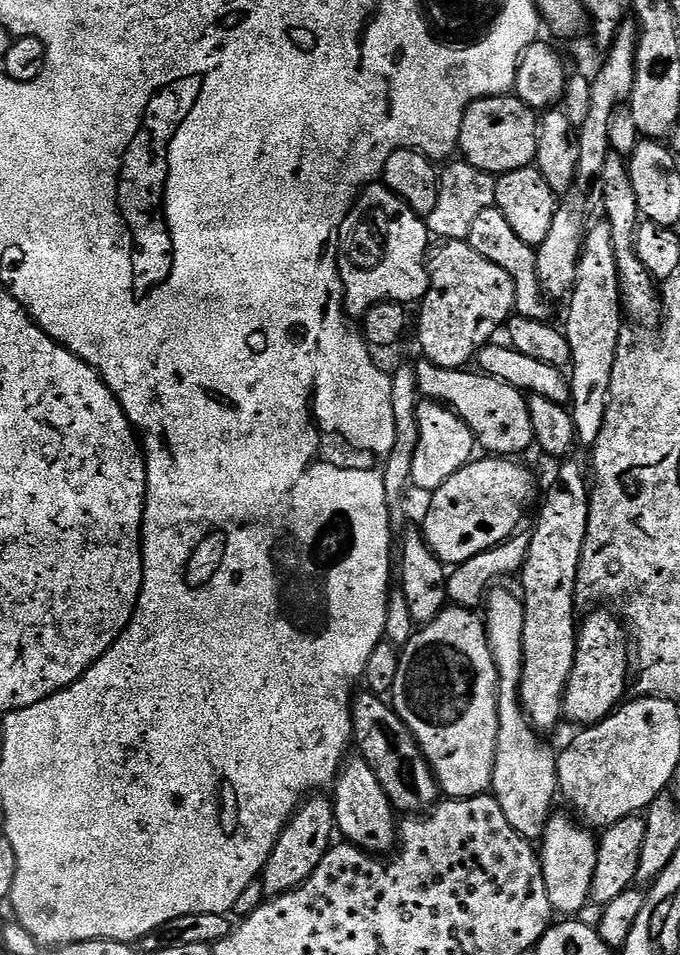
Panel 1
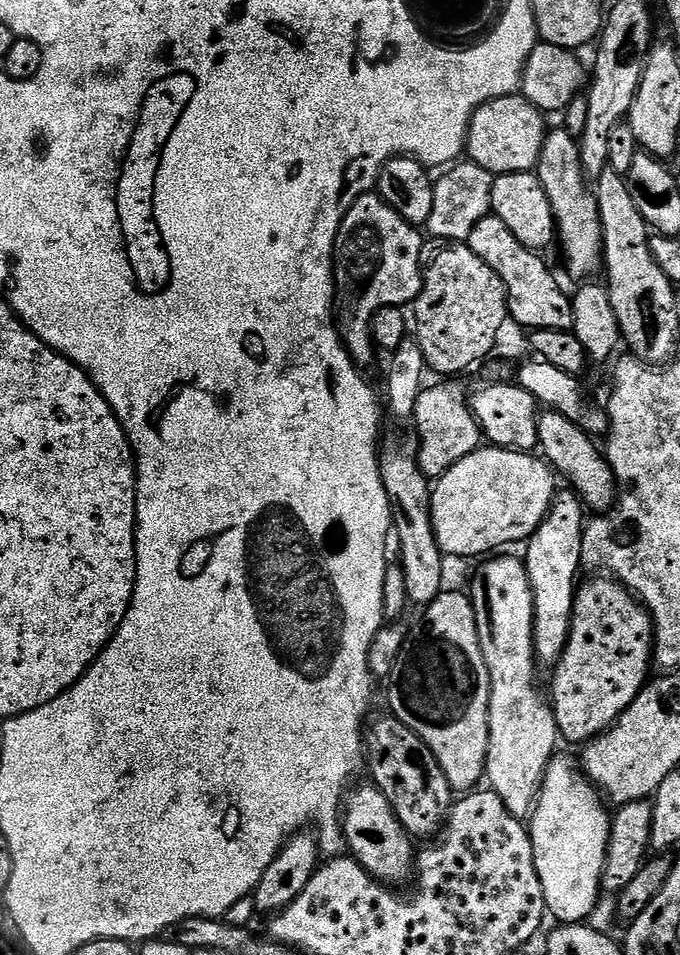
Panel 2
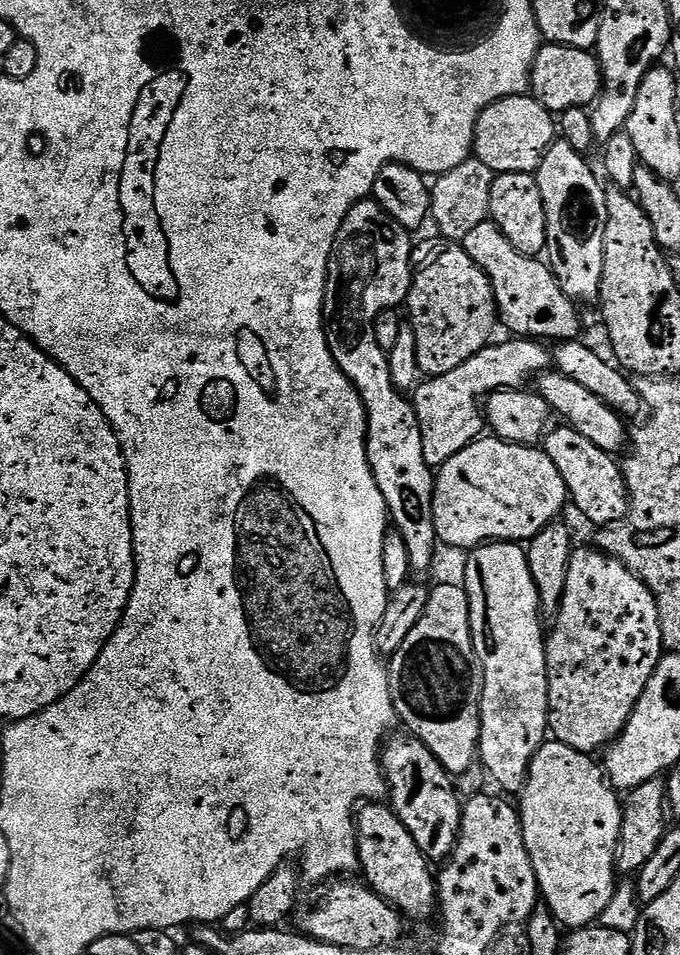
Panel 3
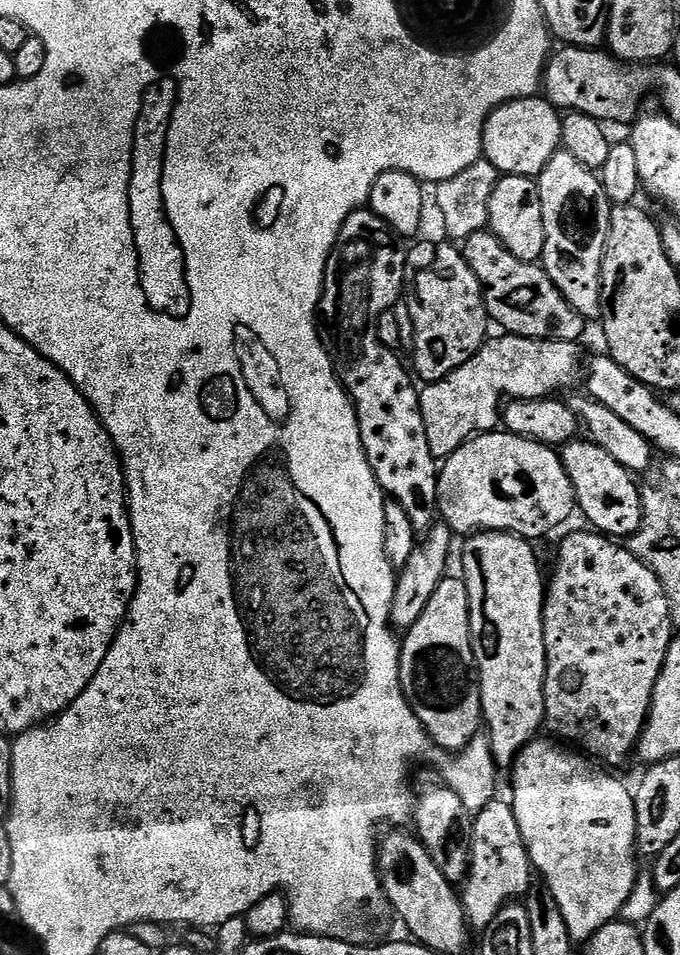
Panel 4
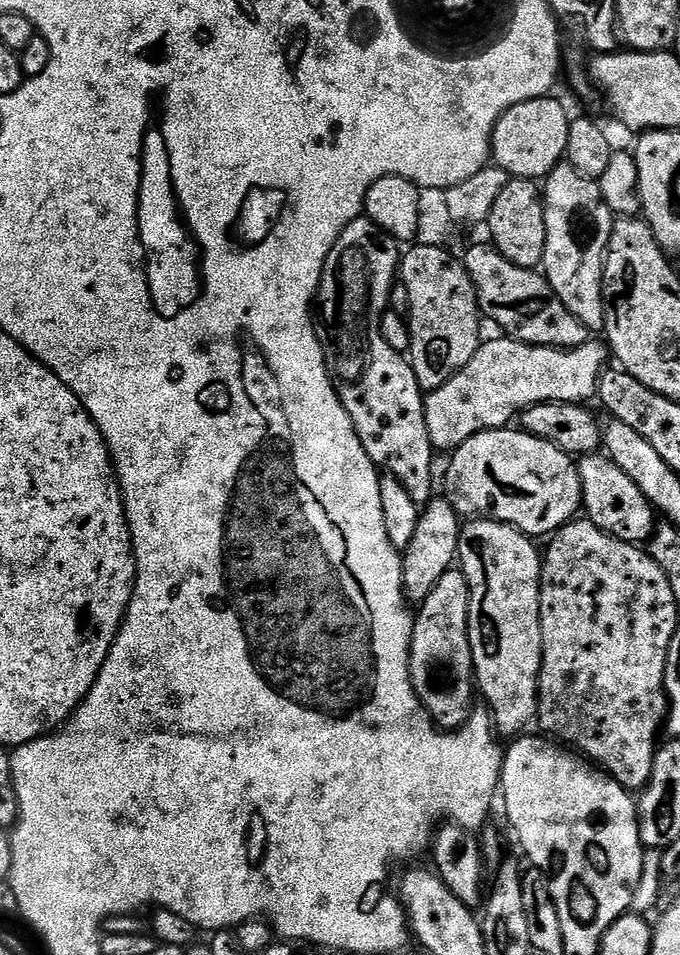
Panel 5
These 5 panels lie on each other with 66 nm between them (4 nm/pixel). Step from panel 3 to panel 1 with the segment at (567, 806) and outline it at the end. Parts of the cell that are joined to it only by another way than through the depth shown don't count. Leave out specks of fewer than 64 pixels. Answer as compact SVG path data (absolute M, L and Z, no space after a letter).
M553 815L538 848L550 902L557 913L564 912L560 914L576 914L589 903L598 847L597 837L595 835L592 837L593 833L587 827L579 828L571 820L573 817L568 816Z

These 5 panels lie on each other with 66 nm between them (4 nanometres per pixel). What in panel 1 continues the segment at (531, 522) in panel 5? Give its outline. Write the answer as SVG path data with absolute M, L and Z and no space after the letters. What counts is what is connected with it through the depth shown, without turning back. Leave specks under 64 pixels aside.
M484 458L488 460L473 459L454 478L446 478L444 485L437 492L431 493L428 504L428 513L422 523L422 535L424 541L430 546L430 550L445 566L459 566L470 558L490 550L494 546L503 544L517 531L516 527L524 520L524 511L532 504L532 495L536 492L536 484L532 476L516 464L512 458Z

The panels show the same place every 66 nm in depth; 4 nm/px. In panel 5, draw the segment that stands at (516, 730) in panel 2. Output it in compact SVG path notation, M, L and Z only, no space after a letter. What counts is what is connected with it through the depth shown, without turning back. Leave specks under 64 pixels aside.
M472 518L460 529L460 550L458 564L464 573L466 582L470 586L470 618L468 619L468 637L472 651L472 667L476 670L476 687L479 695L484 695L487 711L492 717L495 731L501 737L516 738L525 731L528 723L535 721L540 707L540 671L542 670L542 622L540 621L540 565L541 553L536 552L533 537L520 532L512 524L503 524L500 520L487 518Z

